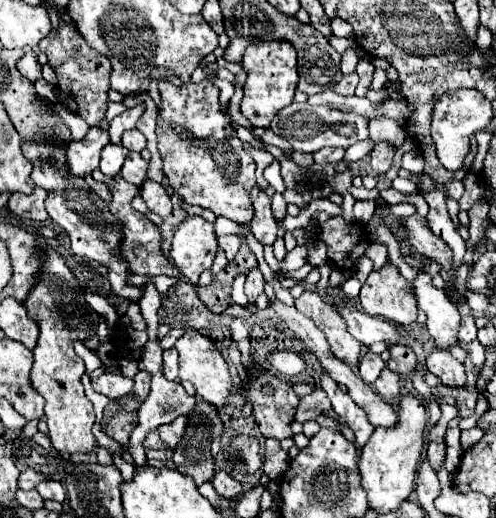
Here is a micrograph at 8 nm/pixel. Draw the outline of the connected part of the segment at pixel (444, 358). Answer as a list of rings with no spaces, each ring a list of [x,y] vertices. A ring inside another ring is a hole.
[[[434,351],[426,359],[426,365],[428,365],[428,371],[432,371],[442,381],[442,385],[446,385],[446,387],[464,387],[466,385],[464,365],[460,361],[456,361],[450,353]]]

